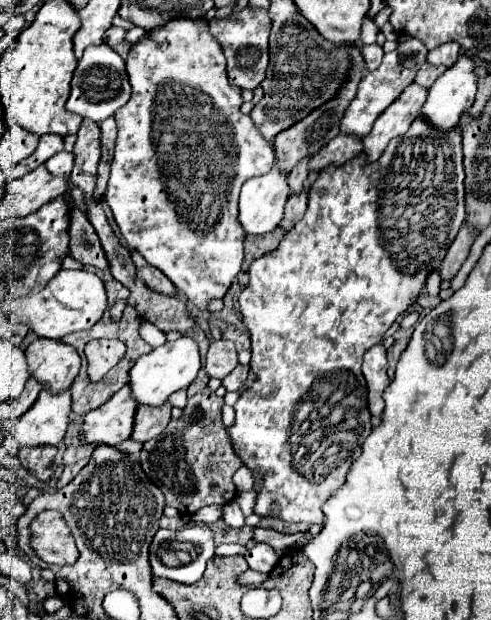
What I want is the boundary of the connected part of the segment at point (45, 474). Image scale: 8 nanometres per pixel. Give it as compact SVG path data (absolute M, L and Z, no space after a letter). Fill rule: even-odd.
M41 447L41 449L21 449L19 451L21 465L33 473L39 481L49 481L53 477L51 463L55 459L55 447Z

